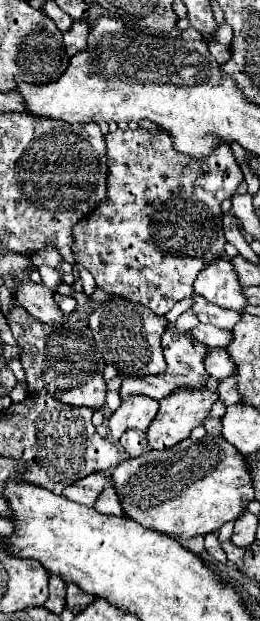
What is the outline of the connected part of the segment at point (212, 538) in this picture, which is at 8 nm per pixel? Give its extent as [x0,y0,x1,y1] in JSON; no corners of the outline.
[204,534,226,562]

